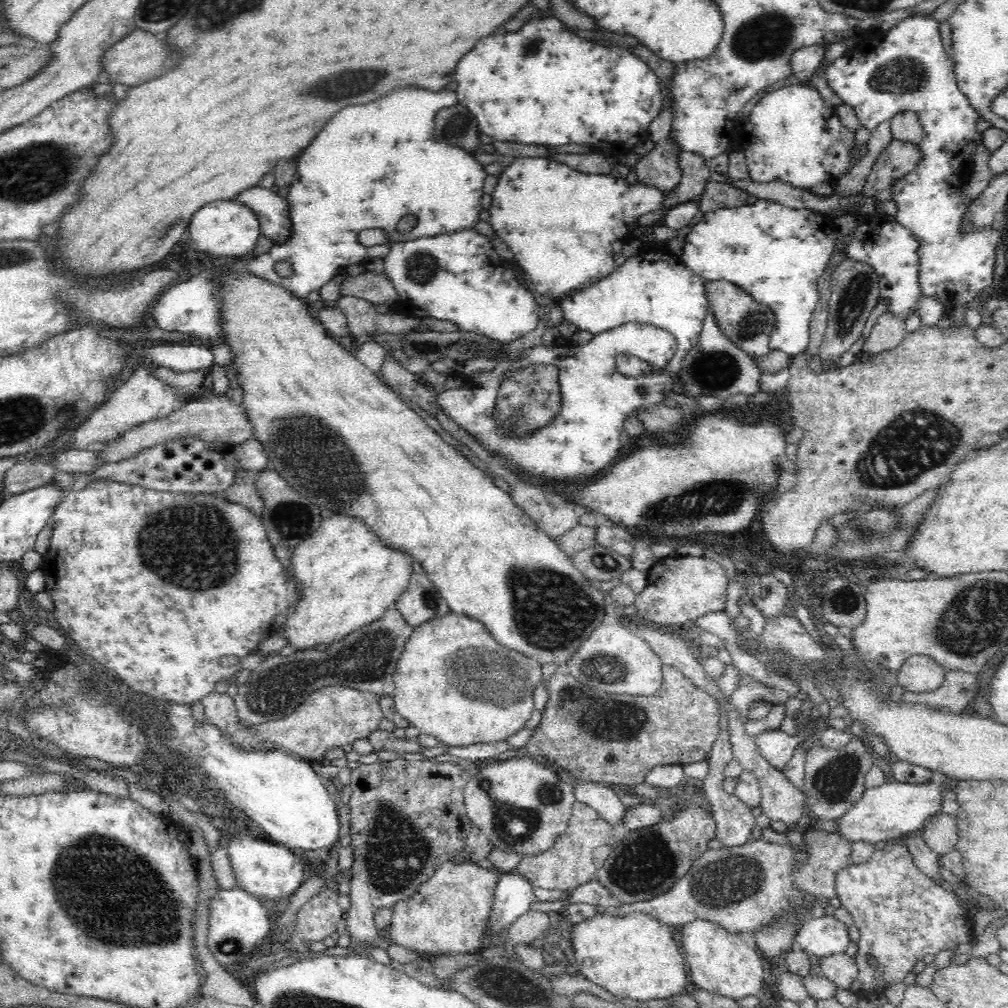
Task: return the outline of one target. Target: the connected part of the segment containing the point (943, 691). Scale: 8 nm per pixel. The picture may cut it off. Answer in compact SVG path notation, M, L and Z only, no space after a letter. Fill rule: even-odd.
M950 670L945 674L942 686L933 692L904 692L902 700L907 704L920 704L933 710L950 710L962 714L970 700L976 696L976 674L966 670Z

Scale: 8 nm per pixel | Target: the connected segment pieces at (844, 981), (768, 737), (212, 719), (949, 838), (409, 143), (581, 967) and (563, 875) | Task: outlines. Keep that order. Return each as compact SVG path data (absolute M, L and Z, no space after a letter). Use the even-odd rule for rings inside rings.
M845 952L834 954L830 957L819 958L821 974L836 983L837 988L849 990L858 974L855 958L848 956Z
M762 731L756 734L756 745L758 751L766 758L773 767L782 770L786 766L786 762L794 757L794 750L796 750L801 743L807 739L807 736L788 736L783 731Z
M213 691L201 703L204 705L206 721L216 725L222 733L227 733L228 725L241 724L235 708L235 698L227 693Z
M944 813L932 816L919 833L928 847L939 855L952 852L958 842L957 821Z
M400 88L388 94L388 98L380 98L364 106L346 106L340 110L298 158L296 178L291 180L287 197L292 236L283 243L273 243L268 254L230 260L236 264L223 265L223 268L230 268L232 273L253 274L279 284L296 297L307 301L310 292L318 292L335 274L345 271L347 266L365 265L376 257L386 259L393 242L436 237L474 228L484 211L481 197L484 195L482 188L487 173L473 153L460 147L446 148L446 144L434 138L436 113L455 104L458 104L456 94L450 90L430 92L422 88ZM370 228L388 234L388 244L360 244L360 230ZM280 261L288 261L292 265L294 272L291 277L280 277L275 272L275 266Z
M600 913L575 924L569 936L575 967L610 995L646 1001L669 999L685 992L688 980L685 956L678 950L668 926L646 913L622 916Z
M576 801L572 806L572 817L568 829L556 842L543 853L537 855L524 855L514 872L526 877L532 887L548 890L560 890L568 895L577 886L596 877L597 869L594 867L592 851L598 846L613 844L612 827L602 819L594 808Z

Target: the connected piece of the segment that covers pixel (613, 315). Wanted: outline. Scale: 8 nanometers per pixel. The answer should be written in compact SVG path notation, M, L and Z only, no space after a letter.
M644 246L614 273L572 295L566 295L559 305L564 318L578 327L578 332L588 331L594 337L628 322L646 322L668 330L679 345L673 367L668 368L673 372L672 377L676 377L684 356L699 344L708 311L706 282L685 266L675 246Z

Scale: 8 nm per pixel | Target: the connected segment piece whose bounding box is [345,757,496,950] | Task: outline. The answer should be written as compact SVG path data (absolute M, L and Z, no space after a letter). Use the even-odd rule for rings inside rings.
M399 758L392 761L377 760L373 764L361 764L352 771L351 781L349 782L352 787L352 794L349 798L347 808L350 810L350 832L351 834L351 844L354 853L354 860L352 863L351 874L346 880L349 882L351 898L351 905L346 912L345 919L347 920L346 931L348 936L351 938L350 947L355 947L357 950L371 946L374 939L378 936L378 927L374 921L374 913L380 907L392 908L396 902L403 901L405 898L411 897L418 889L419 886L426 882L434 871L444 864L446 861L454 861L458 864L472 861L480 862L484 858L490 856L492 850L496 850L494 843L477 827L474 827L467 816L467 811L465 807L465 798L463 795L464 787L468 784L471 779L471 774L466 773L460 765L454 762L437 762L430 760L405 760L404 758Z

